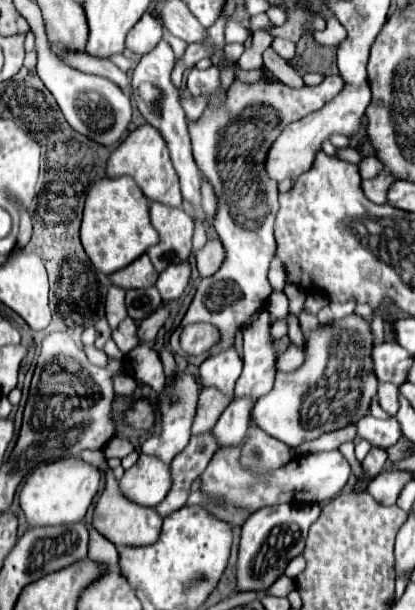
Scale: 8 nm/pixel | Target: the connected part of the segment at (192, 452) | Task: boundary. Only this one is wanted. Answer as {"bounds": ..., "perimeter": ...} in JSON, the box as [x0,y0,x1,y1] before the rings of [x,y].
{"bounds":[154,433,218,517],"perimeter":[[[206,433],[200,437],[192,437],[190,443],[184,447],[184,451],[180,451],[172,459],[170,463],[172,487],[164,497],[164,501],[154,507],[160,517],[166,517],[186,505],[192,483],[202,475],[216,449],[218,449],[216,439],[212,437],[212,433]]]}

